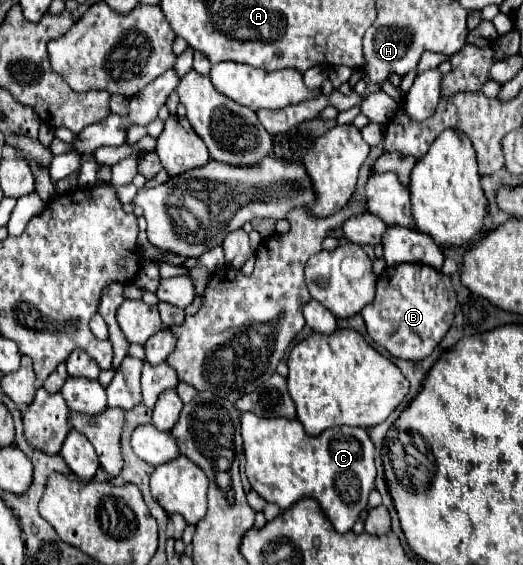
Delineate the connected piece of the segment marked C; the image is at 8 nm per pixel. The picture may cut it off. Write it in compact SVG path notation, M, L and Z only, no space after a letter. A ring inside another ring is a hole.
M252 412L242 414L242 438L244 438L244 456L246 456L246 476L250 486L272 504L278 504L282 510L290 508L302 498L318 500L322 512L328 516L336 532L352 530L354 522L360 518L360 512L368 506L368 494L374 488L376 466L374 466L374 444L364 428L338 426L328 428L320 436L308 436L298 420L284 418L258 418Z

